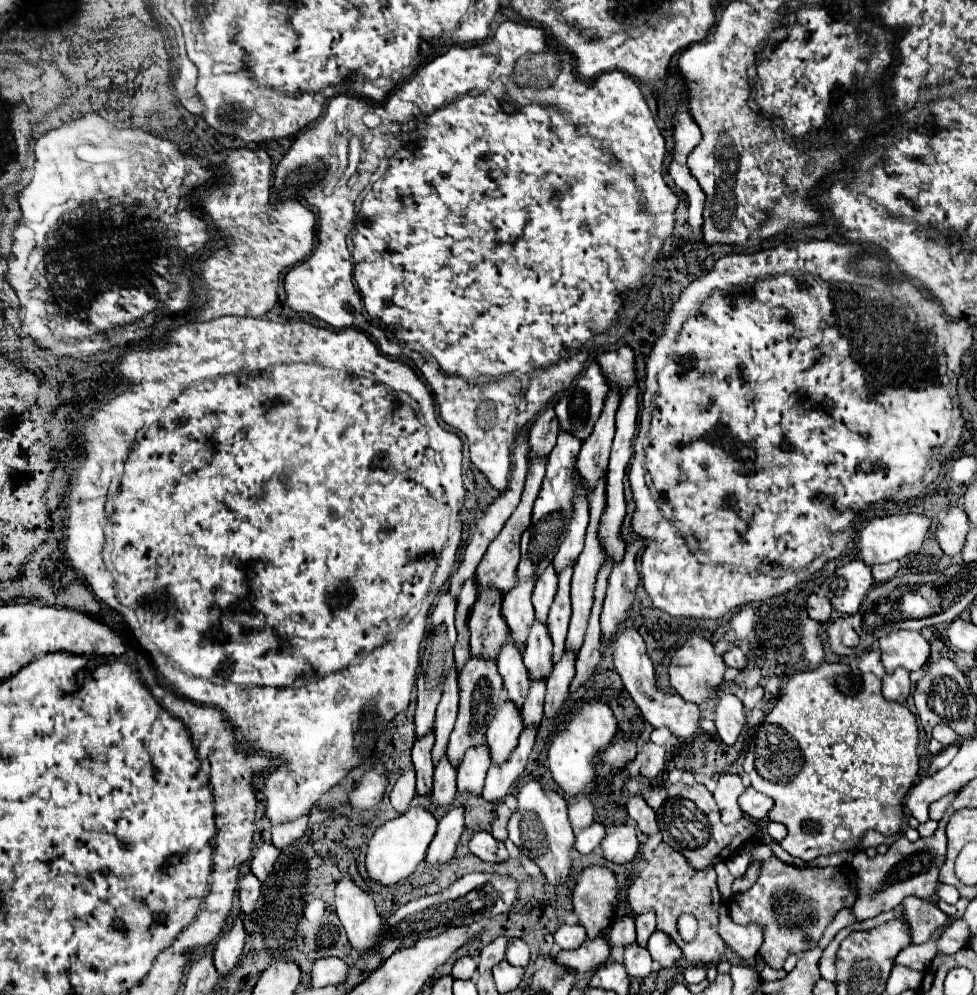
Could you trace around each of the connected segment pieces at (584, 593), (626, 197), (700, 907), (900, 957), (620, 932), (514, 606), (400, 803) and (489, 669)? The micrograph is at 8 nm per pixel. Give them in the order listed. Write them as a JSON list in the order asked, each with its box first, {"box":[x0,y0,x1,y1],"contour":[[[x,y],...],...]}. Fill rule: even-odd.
[{"box":[565,484,607,656],"contour":[[[599,484],[599,488],[595,488],[595,492],[591,492],[591,500],[589,500],[589,510],[591,510],[591,522],[589,522],[589,528],[587,528],[587,536],[585,536],[585,548],[573,568],[573,578],[571,578],[571,606],[573,606],[573,614],[571,614],[571,622],[569,622],[569,634],[567,634],[567,640],[565,640],[565,650],[567,652],[575,652],[575,656],[579,654],[579,648],[583,644],[583,638],[585,638],[585,630],[587,630],[587,620],[589,620],[589,614],[591,614],[591,608],[593,608],[593,590],[595,590],[595,576],[601,568],[601,564],[605,562],[603,558],[603,550],[601,550],[601,544],[599,544],[599,538],[597,538],[597,526],[599,526],[599,516],[603,514],[603,508],[607,506],[607,500],[605,500],[605,484]]]},{"box":[273,20,681,492],"contour":[[[507,20],[507,22],[503,22],[503,24],[499,24],[499,28],[497,28],[497,32],[495,32],[495,36],[493,36],[493,38],[487,38],[487,40],[483,40],[483,42],[477,42],[477,44],[471,44],[471,46],[453,46],[453,48],[451,48],[451,50],[449,50],[449,52],[447,52],[447,54],[443,54],[443,56],[439,56],[439,58],[435,58],[435,60],[431,60],[431,62],[429,62],[429,64],[427,64],[427,66],[423,66],[423,68],[419,68],[419,70],[417,70],[417,72],[415,72],[415,74],[413,74],[413,76],[411,76],[411,78],[409,78],[409,80],[407,80],[407,82],[405,82],[405,84],[403,84],[403,86],[399,86],[399,88],[397,88],[397,90],[395,90],[395,92],[391,92],[391,96],[393,96],[393,98],[389,98],[389,96],[388,96],[388,98],[387,98],[387,99],[386,99],[386,102],[383,102],[383,103],[382,103],[382,104],[380,104],[380,105],[378,105],[378,106],[377,106],[377,104],[371,104],[371,103],[369,103],[369,102],[366,102],[366,101],[365,101],[365,100],[364,100],[364,99],[362,99],[362,98],[357,98],[357,97],[352,97],[352,96],[346,96],[346,97],[345,97],[345,95],[338,95],[338,96],[335,96],[335,97],[338,97],[338,98],[333,98],[333,100],[331,100],[331,102],[329,102],[329,104],[327,104],[327,110],[325,110],[325,116],[323,116],[323,118],[319,118],[319,120],[317,120],[317,122],[315,122],[315,124],[311,124],[311,126],[309,126],[309,128],[307,128],[307,130],[305,130],[305,132],[303,132],[303,134],[299,134],[299,136],[297,136],[297,138],[295,138],[295,142],[293,142],[293,144],[291,144],[291,148],[289,148],[289,152],[287,152],[287,154],[285,154],[285,156],[283,156],[283,158],[281,158],[281,162],[279,162],[279,164],[277,164],[277,170],[275,170],[275,180],[273,180],[273,184],[275,184],[275,190],[277,190],[277,194],[279,194],[279,192],[281,192],[281,190],[283,190],[283,188],[287,188],[287,186],[289,186],[289,184],[291,184],[291,182],[289,182],[289,176],[291,176],[291,174],[295,174],[295,172],[299,172],[299,170],[301,170],[301,168],[303,168],[303,166],[311,166],[311,168],[313,168],[313,170],[317,170],[317,172],[319,172],[319,170],[321,170],[321,172],[325,172],[325,176],[327,176],[327,180],[321,180],[321,186],[319,186],[319,180],[315,180],[315,182],[313,182],[313,186],[311,186],[311,188],[309,188],[309,190],[305,190],[305,192],[301,192],[301,194],[299,194],[299,196],[301,196],[301,198],[303,198],[303,200],[307,200],[307,202],[309,202],[309,204],[311,204],[311,206],[313,206],[313,208],[315,208],[315,212],[317,212],[317,218],[319,218],[319,232],[317,232],[317,240],[319,240],[319,244],[317,244],[317,250],[315,250],[315,252],[313,252],[313,254],[311,254],[311,256],[309,256],[309,258],[307,258],[307,260],[305,260],[305,262],[301,262],[301,264],[299,264],[299,266],[293,266],[293,268],[291,268],[291,270],[289,270],[289,272],[287,272],[287,274],[285,274],[285,280],[283,280],[283,284],[285,284],[285,296],[287,296],[287,298],[285,298],[285,302],[283,302],[283,304],[285,304],[285,306],[289,306],[289,308],[291,308],[291,310],[293,310],[293,312],[297,312],[297,314],[313,314],[313,316],[317,316],[317,318],[321,318],[321,320],[323,320],[323,322],[327,322],[327,324],[331,324],[331,326],[333,326],[333,328],[347,328],[347,326],[353,326],[353,328],[359,328],[359,330],[363,330],[363,332],[365,332],[365,334],[369,334],[369,336],[373,336],[373,338],[375,338],[375,342],[377,342],[377,344],[379,344],[379,348],[381,348],[381,352],[383,352],[383,354],[387,354],[387,356],[395,356],[395,344],[389,344],[389,340],[387,340],[387,338],[385,338],[385,330],[387,330],[387,332],[391,332],[391,334],[389,334],[389,336],[391,336],[391,338],[395,338],[395,340],[403,340],[403,344],[405,344],[405,346],[407,346],[407,348],[409,348],[409,350],[413,350],[413,352],[425,352],[425,354],[427,354],[427,356],[429,356],[429,358],[433,358],[433,360],[437,360],[437,364],[439,364],[439,366],[441,366],[441,370],[443,370],[443,372],[445,372],[445,374],[449,374],[449,376],[445,376],[445,374],[443,374],[443,372],[439,372],[439,366],[437,366],[437,364],[431,364],[431,360],[429,360],[429,362],[427,362],[427,360],[423,360],[423,358],[421,358],[421,356],[419,356],[419,354],[413,354],[413,362],[415,362],[415,366],[417,366],[417,368],[419,368],[419,370],[421,370],[421,374],[423,374],[423,376],[425,376],[425,380],[427,380],[427,382],[429,382],[429,386],[431,386],[431,390],[433,390],[433,396],[435,396],[435,400],[437,400],[437,404],[439,404],[439,412],[441,412],[441,418],[443,418],[443,422],[445,422],[445,424],[449,424],[449,426],[451,426],[451,428],[455,428],[455,430],[459,430],[459,432],[461,432],[461,434],[465,434],[465,438],[467,438],[467,444],[469,444],[469,454],[471,454],[471,462],[473,462],[473,464],[475,464],[475,468],[477,468],[477,470],[479,470],[479,472],[481,472],[481,474],[485,474],[485,478],[487,478],[487,480],[489,480],[489,484],[491,484],[491,486],[493,486],[493,488],[495,488],[495,490],[499,490],[499,492],[503,492],[503,490],[505,490],[505,488],[507,488],[507,484],[509,484],[509,474],[511,474],[511,466],[513,466],[513,462],[511,462],[511,448],[513,448],[513,444],[515,444],[515,438],[517,438],[517,434],[521,434],[521,430],[525,430],[525,428],[527,428],[527,426],[529,426],[529,424],[531,424],[531,422],[533,422],[533,420],[535,420],[535,418],[537,418],[537,414],[539,414],[539,412],[543,412],[543,410],[545,410],[545,406],[547,406],[547,404],[551,404],[551,402],[555,402],[555,400],[557,400],[557,398],[559,398],[559,396],[561,396],[561,394],[563,394],[563,392],[569,392],[569,390],[571,390],[571,386],[573,386],[573,380],[575,380],[575,378],[577,378],[577,376],[579,376],[579,374],[581,374],[581,370],[583,370],[583,364],[581,364],[581,358],[583,358],[583,356],[581,356],[581,352],[579,352],[579,350],[581,350],[581,348],[583,348],[583,344],[587,344],[587,342],[589,342],[589,340],[593,340],[593,338],[595,338],[595,336],[597,336],[597,334],[605,334],[605,332],[611,332],[611,330],[613,330],[613,328],[615,328],[615,326],[617,326],[617,322],[619,322],[619,312],[621,312],[621,308],[623,308],[623,304],[625,304],[625,302],[637,302],[637,304],[645,304],[645,302],[647,302],[647,296],[649,296],[649,288],[651,288],[651,286],[653,286],[653,270],[655,270],[655,266],[653,266],[653,264],[655,264],[655,262],[657,262],[657,260],[659,260],[659,255],[660,255],[660,250],[661,250],[661,248],[662,248],[662,246],[663,246],[663,244],[664,244],[664,242],[665,242],[665,240],[667,240],[667,239],[668,239],[668,238],[669,238],[669,237],[670,237],[670,236],[671,236],[671,234],[673,234],[673,231],[674,231],[674,228],[675,228],[675,220],[676,220],[676,217],[675,217],[675,212],[676,212],[676,210],[677,210],[677,204],[679,204],[679,200],[681,200],[681,198],[679,198],[679,196],[677,196],[677,194],[675,194],[675,192],[673,192],[673,190],[671,190],[671,188],[669,188],[669,186],[667,186],[667,184],[665,184],[665,180],[663,180],[663,156],[665,156],[665,140],[663,140],[663,136],[661,136],[661,132],[659,132],[659,128],[657,128],[657,126],[655,126],[655,120],[653,120],[653,114],[651,114],[651,110],[649,110],[649,106],[647,106],[647,102],[645,102],[645,98],[643,98],[643,92],[641,92],[641,88],[639,88],[639,84],[637,84],[637,82],[635,82],[635,80],[633,80],[633,78],[631,78],[631,76],[627,76],[627,74],[623,74],[623,72],[605,72],[605,74],[601,74],[601,76],[597,76],[597,78],[593,78],[593,80],[581,80],[581,78],[579,78],[579,76],[577,76],[577,74],[575,74],[575,60],[573,60],[573,56],[571,56],[571,54],[569,54],[569,52],[559,52],[559,50],[557,50],[557,46],[555,46],[555,44],[553,44],[553,42],[549,42],[549,36],[547,36],[547,32],[545,32],[545,30],[543,30],[543,28],[541,28],[541,26],[529,26],[529,24],[519,24],[519,22],[513,22],[513,20]],[[505,84],[517,84],[517,86],[521,86],[521,88],[533,88],[533,90],[541,90],[541,96],[543,96],[543,100],[541,100],[541,102],[539,102],[539,104],[543,104],[543,106],[539,106],[539,104],[515,104],[515,102],[511,102],[511,100],[497,100],[497,98],[495,98],[495,96],[491,96],[491,94],[483,94],[483,93],[485,93],[485,92],[486,92],[486,91],[487,91],[487,90],[493,90],[493,88],[495,88],[495,86],[501,86],[501,88],[503,88],[503,86],[505,86]],[[416,106],[417,106],[417,108],[419,108],[419,118],[423,118],[423,116],[427,116],[427,112],[433,112],[433,114],[429,114],[429,116],[427,116],[427,118],[423,118],[423,120],[419,120],[419,124],[415,124],[415,132],[411,132],[411,136],[407,136],[407,138],[403,138],[403,144],[401,144],[401,146],[399,146],[399,152],[395,152],[395,156],[393,156],[393,158],[391,158],[391,164],[389,164],[389,166],[387,166],[387,172],[385,172],[385,174],[383,174],[383,176],[381,176],[381,178],[379,178],[379,180],[377,180],[377,182],[375,182],[375,184],[373,184],[373,188],[371,188],[371,192],[367,192],[367,196],[365,196],[365,204],[361,204],[361,208],[359,208],[359,212],[357,212],[357,211],[358,211],[358,209],[357,209],[357,207],[356,207],[356,205],[355,205],[355,202],[354,202],[354,201],[353,201],[353,200],[352,200],[352,199],[353,199],[353,196],[352,196],[352,193],[351,193],[351,190],[350,190],[350,189],[349,189],[349,187],[348,187],[348,183],[345,183],[345,184],[343,184],[343,186],[341,186],[341,187],[339,187],[339,186],[337,186],[337,182],[339,182],[339,176],[341,176],[341,172],[343,172],[343,170],[345,170],[345,168],[343,168],[343,166],[341,166],[341,162],[339,162],[339,151],[341,151],[341,152],[343,152],[343,151],[346,151],[346,150],[347,150],[347,147],[348,147],[348,144],[349,144],[349,138],[351,138],[351,136],[361,136],[361,132],[363,132],[363,130],[365,130],[365,126],[363,126],[363,122],[359,122],[359,120],[361,120],[361,116],[363,116],[363,114],[365,114],[365,107],[366,107],[366,114],[367,114],[367,126],[368,126],[368,127],[376,127],[376,126],[379,126],[379,125],[381,125],[381,124],[382,124],[382,125],[384,125],[384,124],[383,124],[383,122],[382,122],[382,118],[381,118],[381,117],[388,117],[388,115],[389,115],[389,125],[390,125],[390,130],[391,130],[391,129],[392,129],[392,130],[391,130],[391,131],[392,131],[392,133],[393,133],[393,135],[395,135],[395,136],[397,136],[397,135],[398,135],[398,134],[399,134],[399,130],[400,130],[400,131],[401,131],[401,128],[400,128],[400,129],[398,129],[398,127],[397,127],[397,126],[396,126],[396,124],[395,124],[395,123],[396,123],[396,122],[403,122],[403,121],[415,121],[415,120],[413,120],[413,119],[412,119],[412,118],[413,118],[413,116],[412,116],[412,117],[410,117],[410,119],[405,119],[405,120],[402,120],[402,121],[397,121],[397,112],[410,112],[410,111],[411,111],[411,110],[412,110],[412,109],[413,109],[413,108],[416,108]],[[545,106],[557,106],[557,108],[561,108],[561,112],[563,112],[563,114],[565,114],[565,116],[567,116],[567,120],[571,120],[571,122],[573,122],[573,124],[569,124],[569,122],[567,122],[567,120],[565,120],[565,116],[563,116],[563,114],[561,114],[561,112],[560,112],[560,111],[559,111],[559,110],[556,110],[556,109],[555,109],[555,108],[553,108],[553,107],[547,107],[547,108],[545,108]],[[353,231],[355,231],[355,236],[353,236],[353,244],[355,244],[355,265],[354,265],[354,264],[353,264],[353,263],[352,263],[352,262],[351,262],[351,254],[349,254],[349,250],[348,250],[348,247],[347,247],[347,239],[348,239],[348,237],[349,237],[349,235],[350,235],[350,234],[351,234],[351,232],[353,232]],[[515,372],[521,372],[521,374],[531,374],[531,380],[529,380],[529,386],[527,386],[527,390],[523,390],[523,388],[521,388],[521,390],[519,390],[519,388],[517,388],[517,380],[515,380],[515,378],[513,378],[513,376],[509,376],[509,374],[515,374]],[[497,376],[505,376],[505,378],[499,378],[499,380],[489,380],[489,382],[485,382],[485,384],[483,384],[483,382],[479,382],[479,378],[497,378]]]},{"box":[627,842,727,966],"contour":[[[661,842],[655,852],[653,858],[647,862],[645,870],[633,878],[627,894],[629,894],[629,906],[635,914],[645,914],[645,912],[655,912],[657,918],[657,930],[665,932],[669,938],[673,938],[673,942],[681,948],[683,958],[689,964],[695,966],[709,966],[709,964],[719,964],[725,958],[725,950],[727,944],[723,942],[723,938],[719,936],[717,924],[719,924],[719,906],[721,906],[721,896],[715,884],[717,876],[715,876],[715,868],[707,866],[703,870],[695,870],[689,860],[685,856],[681,856],[679,852],[675,852],[671,846],[667,846],[665,842]],[[689,912],[699,920],[699,932],[697,938],[693,942],[683,942],[675,922],[677,918]]]},{"box":[895,930,945,972],"contour":[[[939,930],[933,934],[933,938],[921,946],[915,946],[915,944],[909,944],[905,946],[897,956],[895,956],[895,964],[901,964],[901,966],[909,966],[913,970],[919,970],[919,972],[925,972],[929,966],[931,966],[931,960],[935,958],[937,954],[937,940],[939,936],[943,934],[945,930]]]},{"box":[607,916,635,946],"contour":[[[621,916],[611,924],[611,932],[607,936],[609,946],[631,946],[635,942],[635,920],[633,916]]]},{"box":[501,580,535,652],"contour":[[[527,580],[523,584],[517,584],[505,598],[501,606],[501,614],[507,622],[509,634],[517,646],[519,652],[525,650],[529,628],[533,624],[533,608],[531,608],[531,592],[535,582]]]},{"box":[389,770,415,814],"contour":[[[413,770],[405,772],[393,786],[389,798],[391,798],[391,804],[393,808],[399,812],[399,814],[405,814],[407,808],[409,808],[409,802],[413,800],[415,796],[415,774]]]},{"box":[447,656,503,768],"contour":[[[471,656],[469,662],[465,664],[463,672],[459,674],[459,690],[461,690],[459,692],[459,714],[457,714],[455,730],[453,730],[449,746],[447,746],[447,758],[451,760],[451,764],[455,764],[455,768],[459,768],[459,764],[463,762],[463,756],[469,748],[485,744],[487,726],[493,720],[499,700],[501,700],[501,688],[503,688],[503,680],[495,668],[495,662]]]}]

